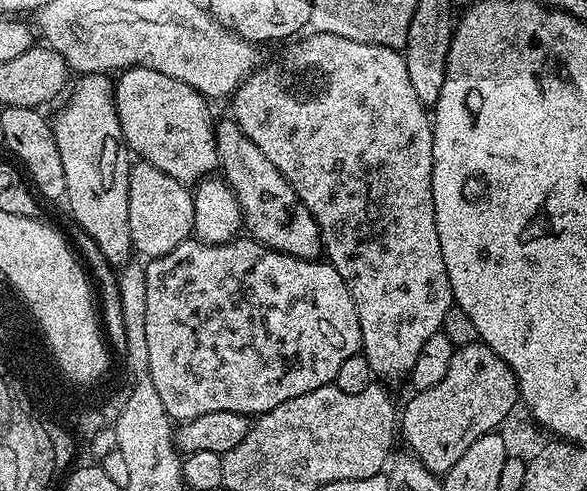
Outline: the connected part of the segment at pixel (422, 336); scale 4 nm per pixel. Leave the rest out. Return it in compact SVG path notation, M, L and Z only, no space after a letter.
M314 31L297 41L291 42L283 59L253 71L232 96L234 112L232 118L246 136L255 143L280 169L280 173L296 189L298 200L314 215L319 227L322 228L322 245L325 258L344 277L344 285L348 285L348 293L352 293L352 301L356 305L356 313L360 321L362 334L361 354L365 355L368 365L374 370L375 376L390 379L393 375L405 376L416 365L416 353L420 353L424 341L432 337L432 333L442 330L442 322L448 309L455 306L452 285L448 281L448 273L444 269L444 253L440 253L440 237L436 233L436 209L432 201L432 141L434 125L427 104L416 97L416 88L408 77L406 56L401 50L375 43L348 41L346 37L336 37L332 33Z

